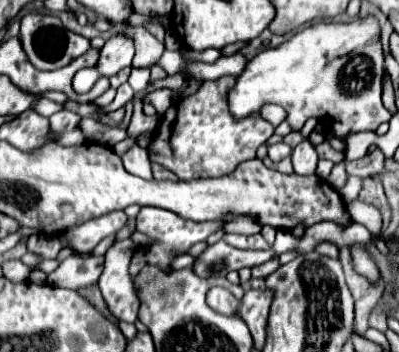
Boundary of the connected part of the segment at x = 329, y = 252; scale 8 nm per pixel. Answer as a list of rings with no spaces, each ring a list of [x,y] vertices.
[[[321,241],[321,243],[315,247],[315,251],[321,253],[321,255],[327,255],[327,257],[331,257],[331,259],[337,259],[337,257],[339,257],[339,247],[335,247],[335,243],[331,243],[331,241]]]

